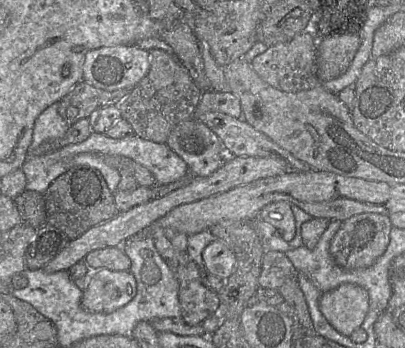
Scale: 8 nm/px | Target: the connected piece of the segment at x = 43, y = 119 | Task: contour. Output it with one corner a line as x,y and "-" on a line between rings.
59,102
53,103
37,117
33,128
30,154
45,154
41,152
43,144
59,141
65,136
70,125
60,115
58,106

